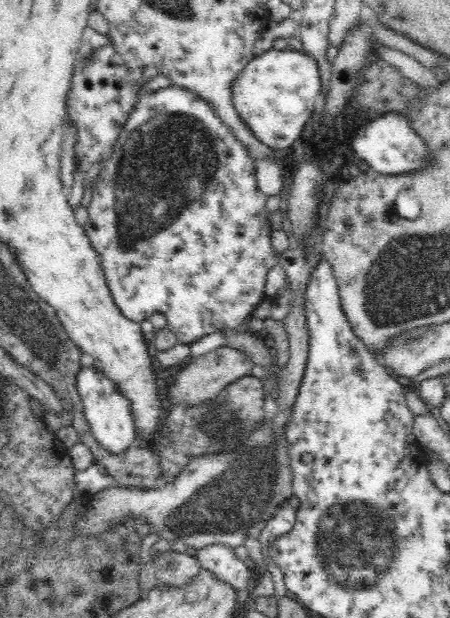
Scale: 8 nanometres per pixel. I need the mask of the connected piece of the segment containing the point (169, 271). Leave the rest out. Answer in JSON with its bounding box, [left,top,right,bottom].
[83,84,280,345]

